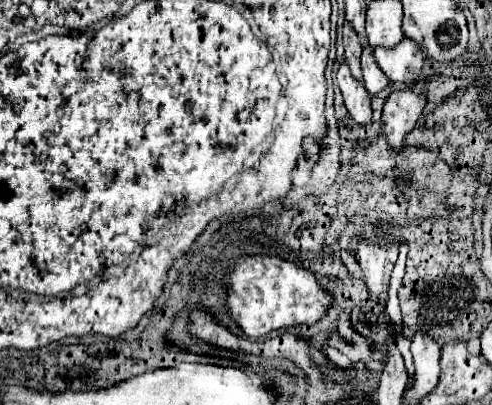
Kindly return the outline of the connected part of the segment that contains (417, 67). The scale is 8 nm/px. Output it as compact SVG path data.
M402 39L402 43L398 43L394 49L376 47L374 59L392 83L406 83L406 85L414 85L420 79L424 65L420 47L410 39Z

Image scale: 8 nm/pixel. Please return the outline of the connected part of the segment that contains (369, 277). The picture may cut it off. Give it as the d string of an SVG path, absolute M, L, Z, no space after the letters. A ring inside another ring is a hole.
M366 241L358 243L356 259L364 271L364 281L368 287L368 297L386 307L386 297L390 289L390 275L398 257L398 247L376 247Z

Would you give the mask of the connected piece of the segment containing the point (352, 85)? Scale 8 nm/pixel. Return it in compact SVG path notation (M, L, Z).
M342 61L340 69L336 73L338 87L344 97L344 105L350 113L350 117L358 125L368 125L372 121L372 109L370 109L370 93L350 75L348 65Z

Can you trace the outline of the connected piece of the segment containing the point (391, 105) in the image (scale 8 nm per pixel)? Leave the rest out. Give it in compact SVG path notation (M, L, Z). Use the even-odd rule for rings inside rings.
M396 91L384 103L382 131L392 149L402 149L406 135L414 129L426 99L414 91Z

